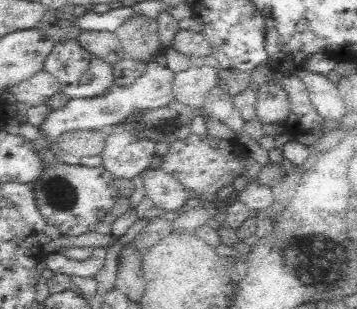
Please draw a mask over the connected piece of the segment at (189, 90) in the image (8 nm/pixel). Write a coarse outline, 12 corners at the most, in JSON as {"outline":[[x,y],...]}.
{"outline":[[205,63],[174,73],[174,100],[207,104],[219,86],[219,67]]}

